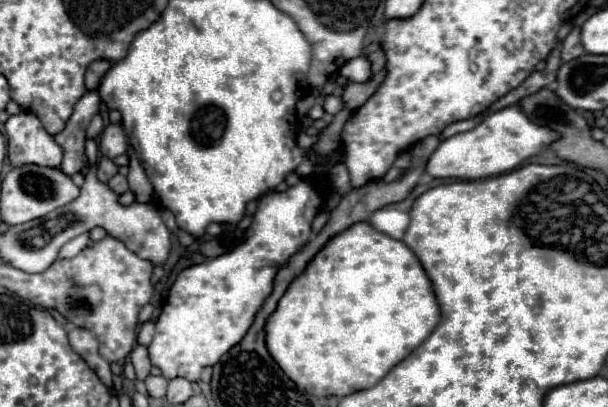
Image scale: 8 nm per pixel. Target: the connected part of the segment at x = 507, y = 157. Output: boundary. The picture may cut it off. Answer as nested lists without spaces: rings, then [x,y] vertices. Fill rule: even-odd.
[[[508,106],[494,114],[488,114],[486,120],[480,122],[476,128],[440,142],[440,146],[428,158],[426,174],[430,174],[432,178],[460,178],[460,180],[498,176],[518,168],[526,158],[544,152],[548,144],[554,142],[556,138],[558,134],[554,130],[530,122],[520,112],[520,108]]]

